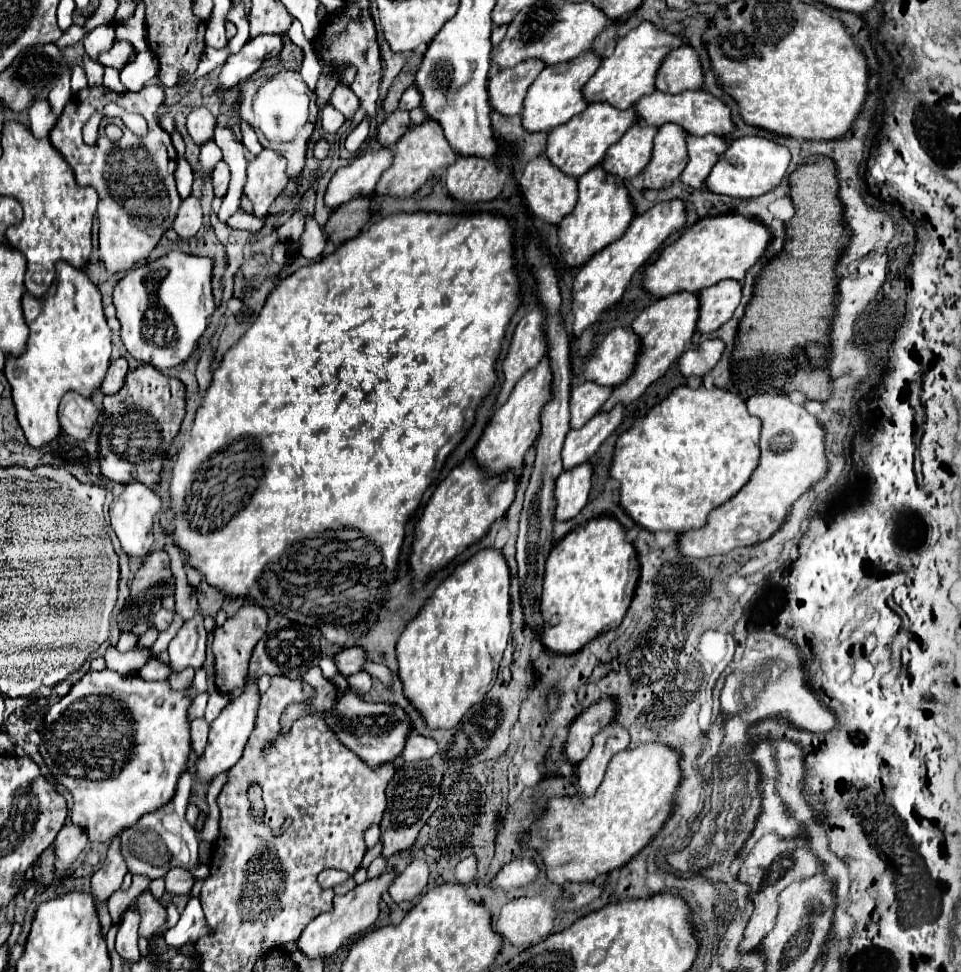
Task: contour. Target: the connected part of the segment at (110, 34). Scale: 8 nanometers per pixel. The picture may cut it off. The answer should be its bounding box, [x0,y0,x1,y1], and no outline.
[84,25,116,59]

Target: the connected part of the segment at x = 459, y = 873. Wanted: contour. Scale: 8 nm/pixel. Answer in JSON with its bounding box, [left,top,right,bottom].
[456,859,476,883]

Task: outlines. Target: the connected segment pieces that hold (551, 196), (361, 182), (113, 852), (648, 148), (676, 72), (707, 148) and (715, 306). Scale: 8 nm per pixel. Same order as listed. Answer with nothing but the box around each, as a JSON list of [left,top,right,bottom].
[[520,155,578,225],[324,147,392,209],[90,839,128,907],[600,121,656,179],[656,45,702,93],[680,135,728,187],[698,281,742,333]]

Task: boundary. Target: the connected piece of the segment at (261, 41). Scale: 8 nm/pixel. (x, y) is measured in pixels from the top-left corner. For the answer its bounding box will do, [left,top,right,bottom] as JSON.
[218,35,282,91]

